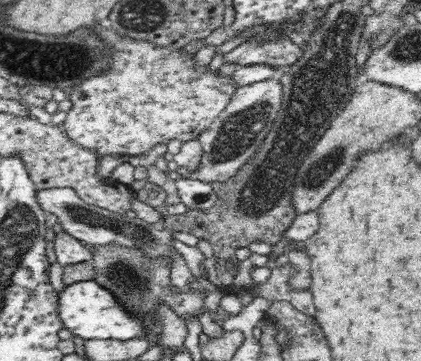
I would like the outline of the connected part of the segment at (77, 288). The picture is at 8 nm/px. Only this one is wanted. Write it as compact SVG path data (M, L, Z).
M92 280L65 285L58 291L57 310L62 328L69 330L81 340L115 340L135 339L137 334L144 336L146 325L129 316L116 302L114 296L103 290Z

